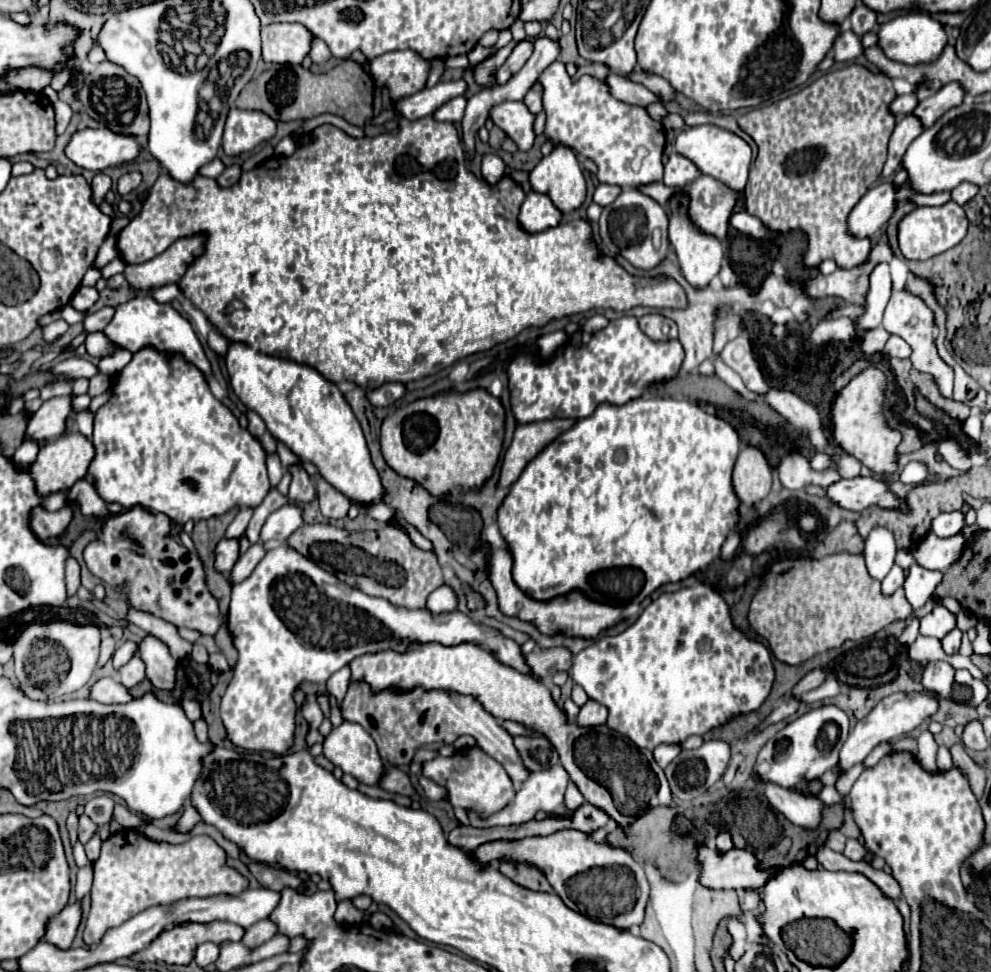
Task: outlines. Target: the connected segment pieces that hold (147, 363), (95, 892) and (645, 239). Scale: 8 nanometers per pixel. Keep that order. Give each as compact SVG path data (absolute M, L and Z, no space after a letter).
M144 346L142 350L134 352L132 354L132 360L130 364L126 364L116 376L114 376L114 384L112 384L112 390L110 390L110 400L98 408L96 416L94 416L94 436L92 436L92 444L94 444L94 458L88 466L88 476L92 478L92 484L94 484L94 490L98 492L98 496L104 500L104 502L116 502L120 504L122 508L130 510L134 506L142 506L150 512L156 512L156 514L164 514L168 516L172 522L176 524L184 524L188 520L208 520L212 516L220 516L220 514L226 514L228 510L232 508L256 508L262 504L262 500L266 498L268 490L270 490L270 482L268 482L268 472L266 472L266 452L264 448L260 446L258 438L254 438L246 428L242 428L238 424L238 418L220 402L212 396L210 388L208 388L208 382L204 378L204 374L190 362L186 362L182 356L178 354L168 354L168 352L160 352L152 346Z
M128 828L120 830L118 834L112 834L102 844L100 858L94 862L94 884L90 892L92 908L84 928L86 946L96 946L106 934L106 930L120 926L120 922L126 922L128 918L136 916L138 912L150 906L168 906L184 898L210 898L218 894L244 892L248 888L248 878L242 876L238 870L230 868L226 864L226 858L228 858L226 852L210 836L194 836L184 844L166 844L166 842L154 842Z
M622 190L622 194L602 210L598 226L606 250L614 256L618 254L626 258L634 268L652 270L660 266L668 256L670 242L668 242L666 210L640 190Z

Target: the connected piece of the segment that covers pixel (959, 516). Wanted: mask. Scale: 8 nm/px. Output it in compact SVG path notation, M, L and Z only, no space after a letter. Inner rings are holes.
M944 512L942 516L938 516L934 520L932 532L940 538L950 538L950 536L956 536L962 526L964 526L964 514L962 512Z

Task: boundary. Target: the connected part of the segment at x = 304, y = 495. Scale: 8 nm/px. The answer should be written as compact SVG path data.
M292 466L292 484L290 484L290 492L288 492L288 498L292 502L298 502L298 504L304 504L304 502L312 502L316 498L316 488L310 480L310 476L300 468L300 466Z

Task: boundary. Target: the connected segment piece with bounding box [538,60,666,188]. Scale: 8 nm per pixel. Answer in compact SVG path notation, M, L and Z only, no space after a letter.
M554 62L542 72L538 82L544 86L544 108L548 114L546 136L574 148L580 156L592 158L598 166L598 180L620 188L640 188L662 180L664 128L650 120L642 106L622 104L606 92L606 84L598 78L582 76L572 84L562 62Z

